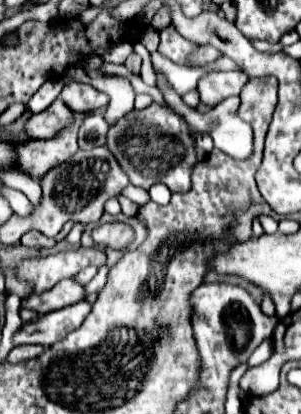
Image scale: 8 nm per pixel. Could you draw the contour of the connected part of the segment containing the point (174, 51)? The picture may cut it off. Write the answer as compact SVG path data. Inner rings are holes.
M169 24L167 28L159 30L161 42L159 42L159 54L169 58L175 64L183 64L183 66L191 66L191 56L193 52L199 48L199 44L183 38L173 24Z

